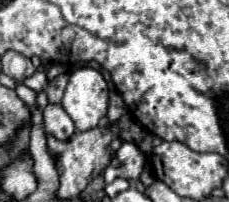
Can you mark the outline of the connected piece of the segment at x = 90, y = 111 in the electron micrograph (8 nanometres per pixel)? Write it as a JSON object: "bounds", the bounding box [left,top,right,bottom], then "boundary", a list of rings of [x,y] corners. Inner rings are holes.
{"bounds":[61,68,109,132],"boundary":[[[79,68],[71,72],[61,106],[79,132],[95,128],[101,118],[107,116],[107,104],[109,86],[101,72],[93,68]]]}

